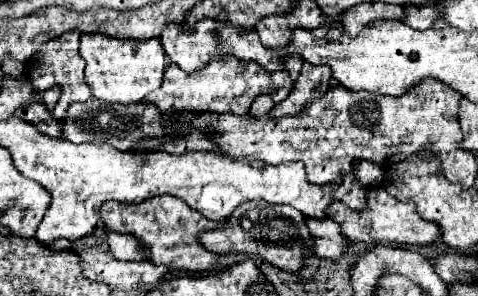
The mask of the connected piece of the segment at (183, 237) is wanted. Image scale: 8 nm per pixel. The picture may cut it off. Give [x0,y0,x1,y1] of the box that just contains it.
[101,196,225,272]

